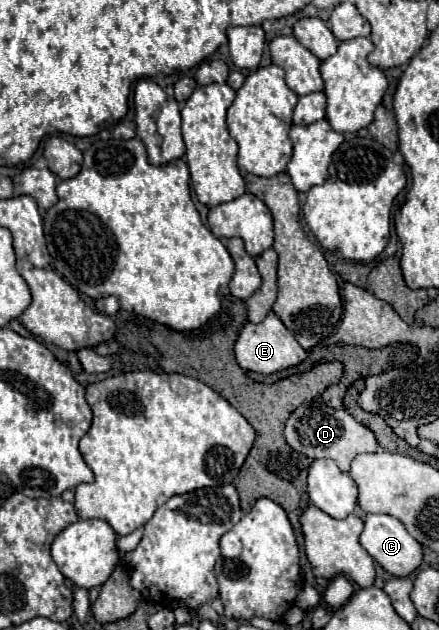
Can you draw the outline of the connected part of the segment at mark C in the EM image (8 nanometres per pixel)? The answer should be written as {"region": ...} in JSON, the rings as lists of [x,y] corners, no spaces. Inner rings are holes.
{"region":[[[367,514],[365,528],[361,532],[359,542],[371,554],[371,558],[383,570],[387,570],[393,576],[409,576],[423,562],[423,548],[421,548],[421,544],[405,530],[401,520],[397,520],[395,516],[389,516],[389,514]]]}

